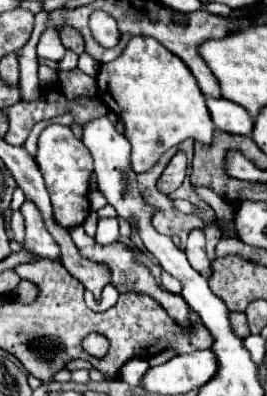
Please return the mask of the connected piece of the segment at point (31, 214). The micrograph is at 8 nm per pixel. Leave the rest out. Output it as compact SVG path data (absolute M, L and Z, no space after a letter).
M25 200L21 206L21 214L25 218L25 228L27 228L27 236L25 236L25 248L41 258L49 258L49 260L58 260L60 258L60 248L54 241L53 236L43 228L43 216L39 212L39 208L31 202Z

